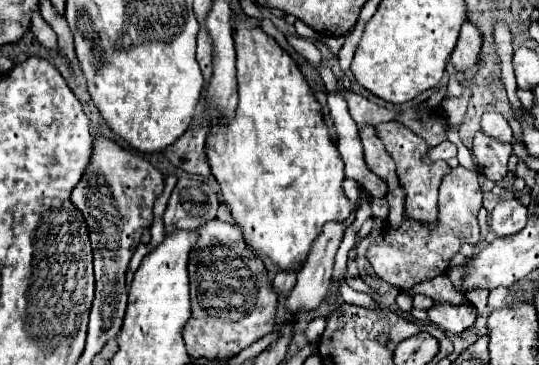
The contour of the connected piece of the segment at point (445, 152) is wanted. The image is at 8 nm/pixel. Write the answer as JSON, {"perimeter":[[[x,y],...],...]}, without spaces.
{"perimeter":[[[445,140],[443,144],[431,148],[431,150],[427,152],[427,158],[425,158],[425,160],[427,160],[427,162],[437,162],[437,160],[449,160],[449,158],[453,158],[453,156],[457,156],[457,148],[455,148],[453,142]]]}

